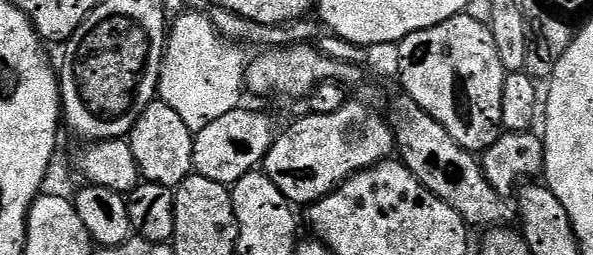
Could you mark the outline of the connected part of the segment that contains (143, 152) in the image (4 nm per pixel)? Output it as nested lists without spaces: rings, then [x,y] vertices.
[[[156,100],[145,108],[131,129],[129,141],[140,175],[146,181],[174,188],[193,173],[193,131],[185,124],[185,120],[181,120],[181,116],[177,116],[177,112],[173,112],[173,108],[161,100]]]

